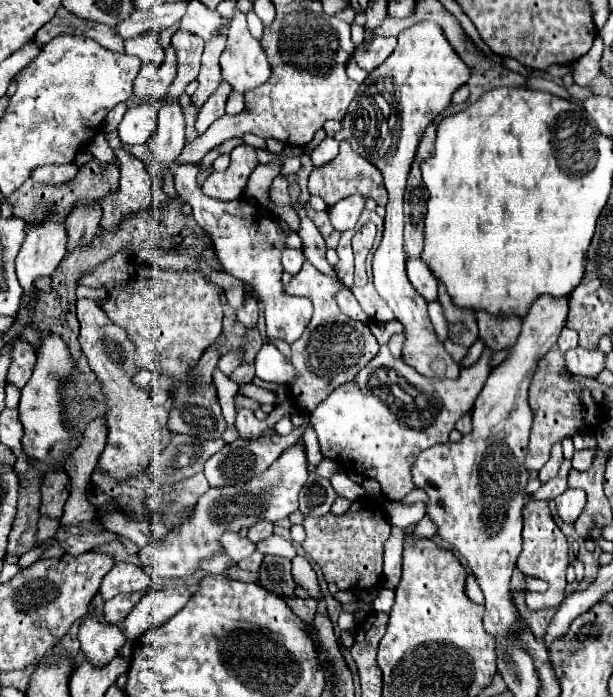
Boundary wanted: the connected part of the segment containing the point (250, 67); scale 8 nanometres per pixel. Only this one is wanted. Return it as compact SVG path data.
M236 9L228 43L220 57L222 79L226 79L234 91L248 91L262 85L270 77L270 65L258 39L254 39L246 25L246 13Z

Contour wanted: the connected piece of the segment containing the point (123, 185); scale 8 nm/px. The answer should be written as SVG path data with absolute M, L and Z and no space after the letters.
M118 145L114 147L114 155L120 161L120 185L116 193L108 193L102 201L102 221L104 229L114 229L124 215L146 209L152 201L152 181L144 163Z

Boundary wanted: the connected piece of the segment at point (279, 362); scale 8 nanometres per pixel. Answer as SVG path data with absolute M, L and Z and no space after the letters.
M264 343L256 355L256 377L290 389L296 381L296 367L274 345Z

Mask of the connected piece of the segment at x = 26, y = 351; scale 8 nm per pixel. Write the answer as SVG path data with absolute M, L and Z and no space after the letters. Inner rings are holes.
M18 337L10 345L10 355L12 355L12 361L10 361L10 367L8 367L6 381L10 385L22 389L32 375L32 367L34 367L34 361L36 361L36 351L32 349L32 345L26 339Z

